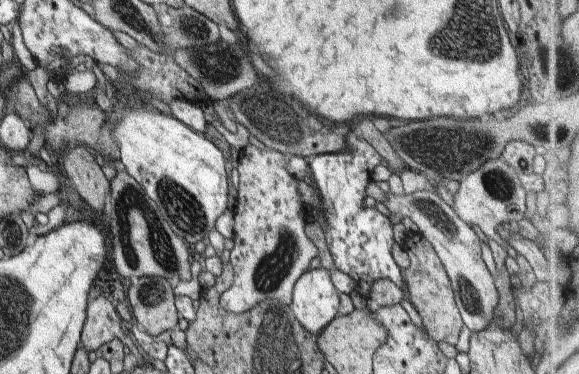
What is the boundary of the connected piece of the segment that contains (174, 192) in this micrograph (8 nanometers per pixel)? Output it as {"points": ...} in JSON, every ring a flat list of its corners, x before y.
{"points":[[133,101,122,109,126,111,112,126,111,135,119,147,120,160,129,177,132,177,157,204,157,208,164,212,173,232,187,245,196,244,208,238,208,233,215,229,216,218,229,208,230,180,225,170,226,159,221,150,207,140,205,135,197,134,173,116,146,110,144,107,142,103]]}

